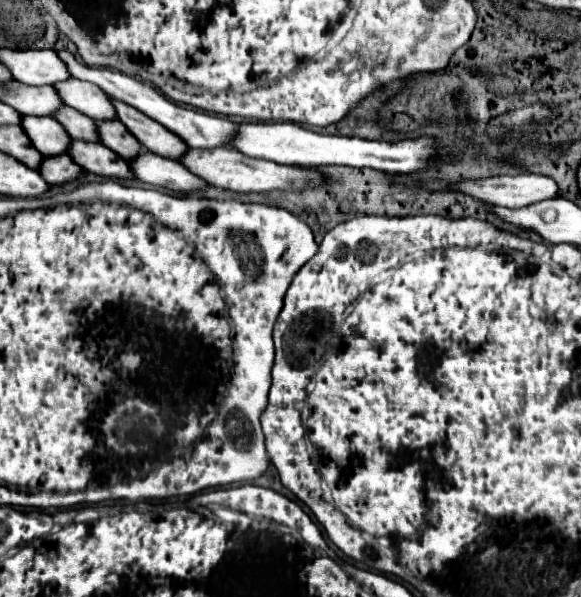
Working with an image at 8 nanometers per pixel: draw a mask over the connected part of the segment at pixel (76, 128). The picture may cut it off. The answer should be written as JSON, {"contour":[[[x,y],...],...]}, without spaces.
{"contour":[[[60,105],[58,111],[52,115],[72,139],[82,139],[82,141],[98,141],[98,135],[94,135],[94,123],[90,117],[78,113],[76,109],[68,105]]]}

